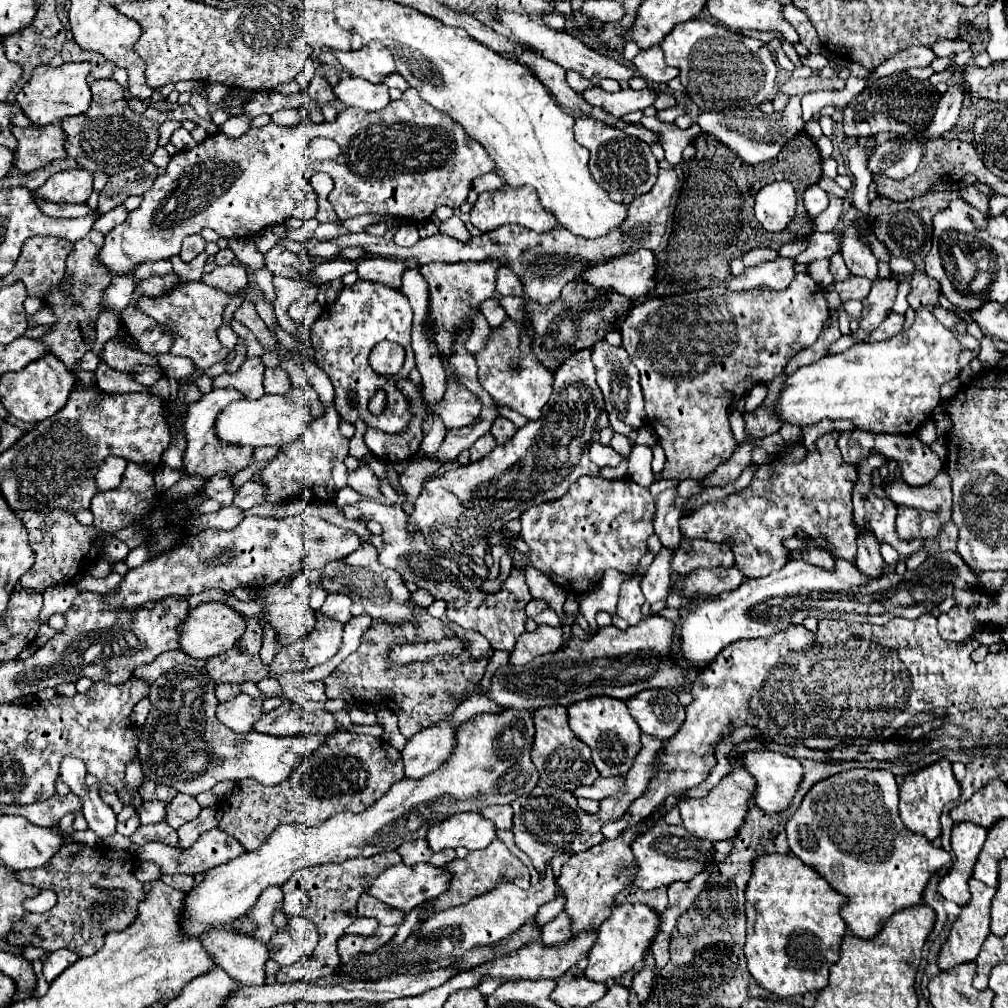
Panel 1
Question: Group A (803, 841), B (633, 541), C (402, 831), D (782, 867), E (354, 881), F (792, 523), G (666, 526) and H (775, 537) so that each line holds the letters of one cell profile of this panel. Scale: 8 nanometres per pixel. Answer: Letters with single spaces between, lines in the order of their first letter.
A
B
C
D
E
F H
G

